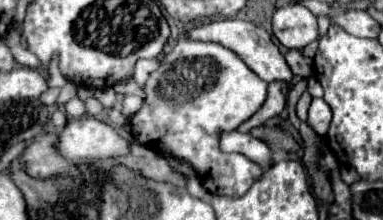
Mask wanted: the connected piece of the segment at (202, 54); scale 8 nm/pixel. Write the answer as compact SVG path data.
M179 40L163 58L161 66L151 72L147 84L143 86L145 100L141 110L137 110L131 118L131 134L141 146L153 146L159 154L169 154L173 158L185 160L197 172L201 184L217 196L231 196L239 198L247 194L247 190L263 176L263 168L249 160L243 154L225 154L219 148L219 138L225 132L233 132L249 120L265 102L267 98L267 82L263 82L247 64L231 50L215 42L195 42L195 40Z

